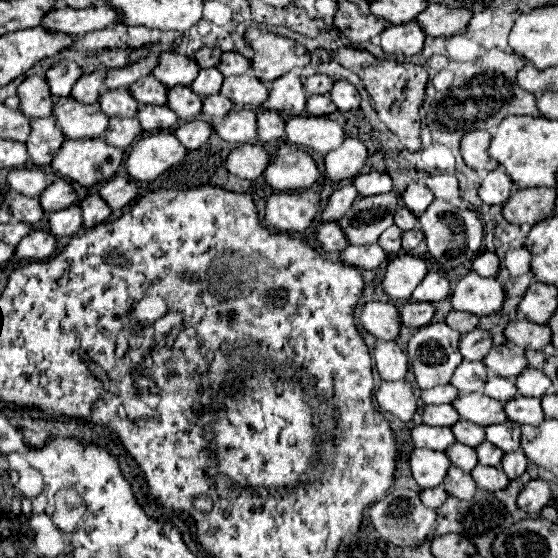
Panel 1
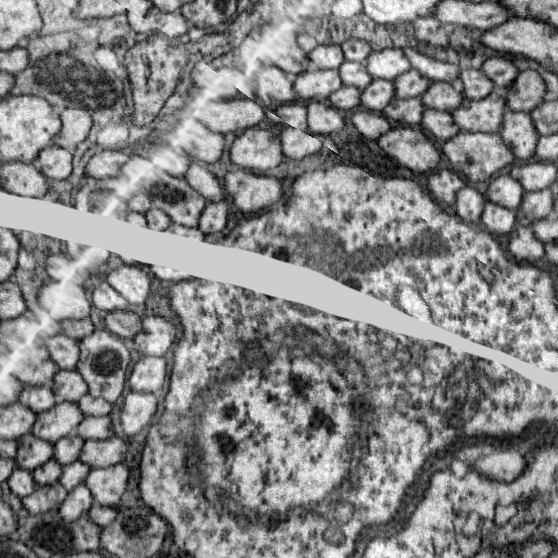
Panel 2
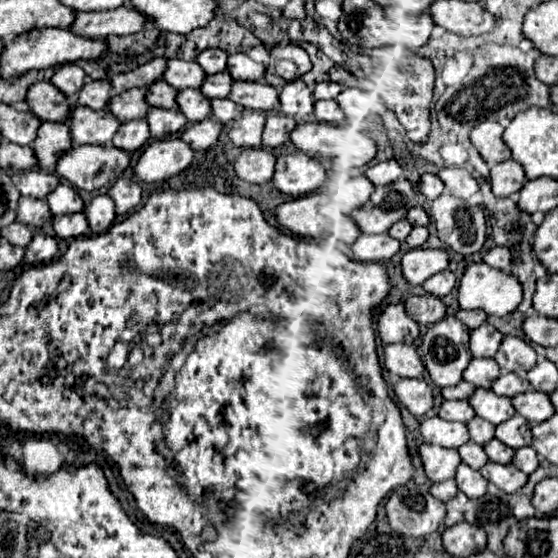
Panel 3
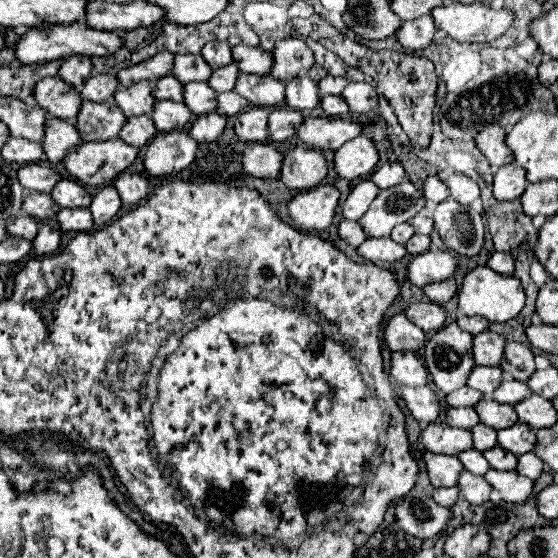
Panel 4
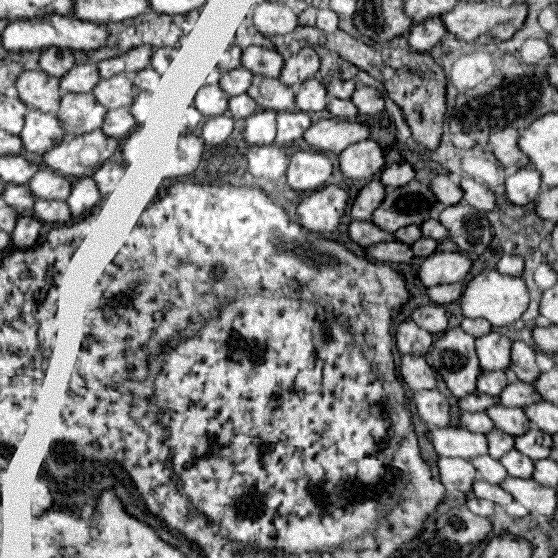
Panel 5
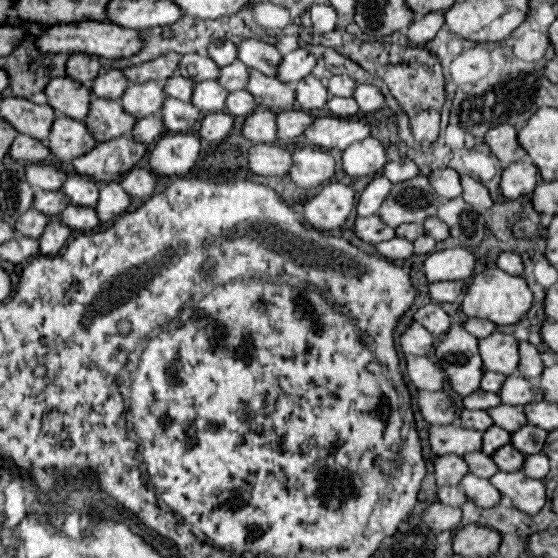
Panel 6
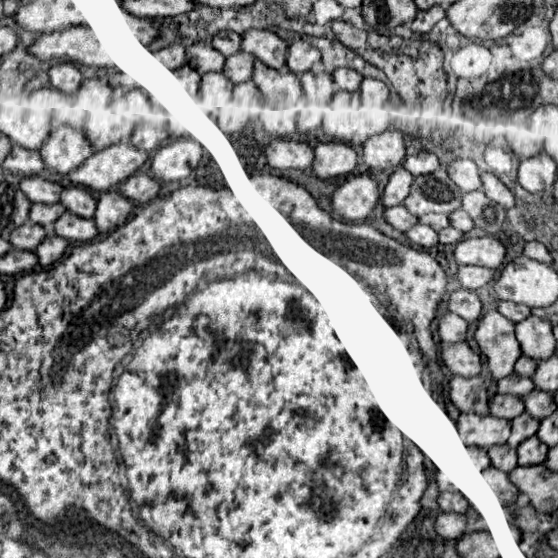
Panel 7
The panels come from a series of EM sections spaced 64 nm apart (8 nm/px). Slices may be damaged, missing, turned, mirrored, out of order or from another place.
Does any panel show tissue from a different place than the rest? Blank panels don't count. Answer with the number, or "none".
none

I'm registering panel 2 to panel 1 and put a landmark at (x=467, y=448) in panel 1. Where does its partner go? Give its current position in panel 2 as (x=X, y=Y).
(x=74, y=464)

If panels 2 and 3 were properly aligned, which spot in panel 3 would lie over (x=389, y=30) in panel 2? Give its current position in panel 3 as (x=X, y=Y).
(x=176, y=41)

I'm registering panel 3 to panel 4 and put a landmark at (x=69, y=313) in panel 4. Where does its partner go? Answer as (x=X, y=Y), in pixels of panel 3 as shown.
(x=67, y=319)

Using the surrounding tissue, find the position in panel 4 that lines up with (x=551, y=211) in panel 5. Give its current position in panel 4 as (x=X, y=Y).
(x=542, y=206)

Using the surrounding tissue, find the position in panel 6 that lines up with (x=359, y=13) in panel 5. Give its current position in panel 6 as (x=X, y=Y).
(x=355, y=10)

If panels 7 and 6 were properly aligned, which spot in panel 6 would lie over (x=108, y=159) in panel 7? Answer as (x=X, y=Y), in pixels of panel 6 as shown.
(x=114, y=149)

